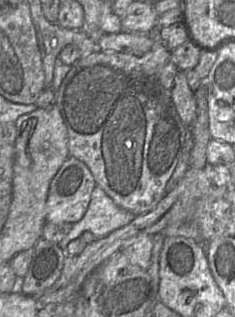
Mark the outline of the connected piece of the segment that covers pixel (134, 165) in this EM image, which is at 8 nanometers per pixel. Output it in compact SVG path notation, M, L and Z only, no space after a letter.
M155 39L152 48L142 56L135 56L114 51L96 50L87 56L80 57L74 64L70 65L70 70L63 78L59 88L54 90L55 106L59 110L68 132L69 155L84 162L91 171L96 185L99 186L117 206L132 213L135 217L151 211L163 199L167 193L166 185L180 162L188 161L189 168L194 169L203 169L207 165L206 148L212 139L209 132L207 77L202 78L200 85L194 91L196 100L196 114L195 119L191 124L193 125L192 135L190 126L186 126L181 122L173 103L173 77L178 73L179 69L172 62L170 54L171 50L158 39Z

